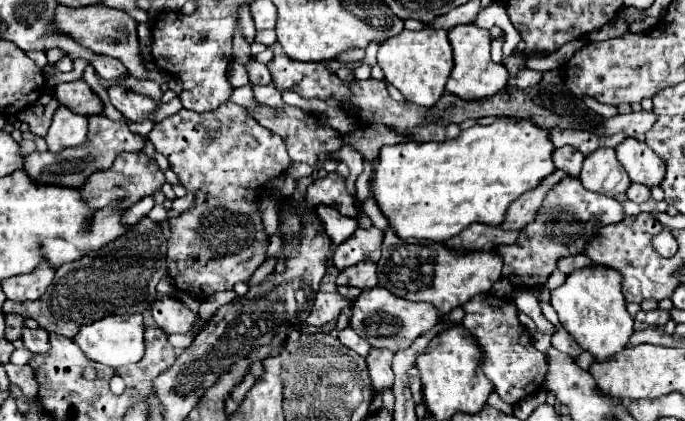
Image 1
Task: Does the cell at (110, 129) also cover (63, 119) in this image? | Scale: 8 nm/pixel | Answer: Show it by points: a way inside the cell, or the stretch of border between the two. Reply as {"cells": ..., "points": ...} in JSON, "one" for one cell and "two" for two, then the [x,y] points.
{"cells":"two","points":[[48,151],[57,154],[58,152],[65,150],[66,148],[79,146],[80,144],[82,144],[82,142],[85,142],[88,135],[88,117]]}

